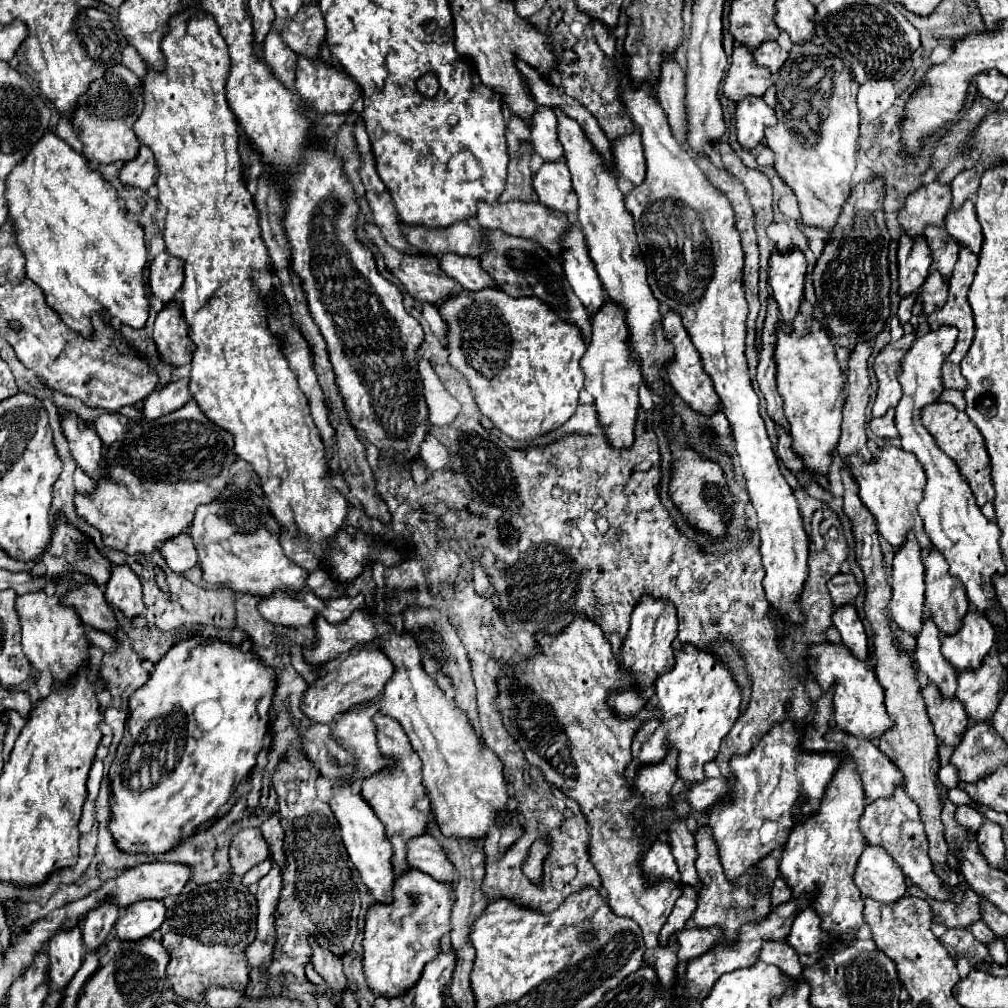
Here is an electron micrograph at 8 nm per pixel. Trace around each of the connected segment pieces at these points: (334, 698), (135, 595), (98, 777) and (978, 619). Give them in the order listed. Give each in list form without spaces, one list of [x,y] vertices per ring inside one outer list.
[[[367,651],[367,655],[353,655],[351,661],[335,661],[325,675],[321,675],[313,685],[307,687],[301,699],[301,711],[307,719],[317,723],[333,723],[335,715],[347,711],[349,707],[375,699],[381,695],[385,681],[393,675],[393,665],[381,651]]]
[[[127,565],[113,567],[111,579],[105,589],[105,599],[111,607],[117,607],[127,619],[135,619],[145,611],[141,581]]]
[[[95,759],[87,779],[88,801],[93,804],[103,780],[104,764],[101,760]]]
[[[967,611],[961,629],[941,639],[941,653],[957,669],[977,669],[989,649],[995,645],[995,627],[979,611]]]

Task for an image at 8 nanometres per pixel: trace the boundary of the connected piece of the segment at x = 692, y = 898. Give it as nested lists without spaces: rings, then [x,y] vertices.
[[[683,885],[683,895],[677,899],[667,923],[661,929],[661,935],[659,935],[661,945],[667,945],[671,935],[675,935],[677,931],[685,929],[685,923],[693,915],[695,909],[697,909],[697,891],[691,889],[689,885]]]

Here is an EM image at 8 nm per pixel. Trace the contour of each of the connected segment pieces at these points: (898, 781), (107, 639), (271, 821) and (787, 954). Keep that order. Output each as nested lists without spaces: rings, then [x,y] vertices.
[[[849,737],[847,755],[853,757],[857,763],[867,803],[873,803],[881,797],[891,797],[897,787],[903,787],[903,775],[897,771],[893,761],[875,747],[873,741]]]
[[[91,629],[91,631],[89,631],[89,635],[87,635],[87,639],[91,641],[91,645],[101,647],[103,651],[111,651],[111,649],[115,647],[115,639],[113,639],[109,633],[105,633],[105,631]]]
[[[271,815],[259,829],[261,829],[261,833],[263,833],[263,837],[265,837],[267,845],[269,845],[271,859],[283,867],[285,865],[285,853],[283,853],[283,837],[285,835],[283,835],[279,817]]]
[[[767,941],[761,949],[761,961],[777,965],[785,975],[799,977],[803,967],[799,963],[799,955],[783,941]]]

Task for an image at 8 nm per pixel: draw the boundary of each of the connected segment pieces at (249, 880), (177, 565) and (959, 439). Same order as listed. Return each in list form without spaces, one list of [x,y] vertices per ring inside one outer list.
[[[267,859],[267,861],[261,863],[261,865],[255,865],[255,867],[253,867],[245,877],[243,877],[243,883],[249,885],[249,887],[255,885],[261,877],[265,877],[265,875],[269,873],[269,867],[271,867],[271,859]]]
[[[183,531],[181,535],[163,543],[163,547],[159,551],[161,551],[163,559],[167,561],[167,565],[171,567],[171,571],[185,573],[187,569],[197,565],[197,551],[193,549],[191,543],[193,541],[189,539],[187,531]]]
[[[933,403],[923,409],[921,421],[927,427],[927,431],[935,437],[937,445],[957,463],[961,475],[967,479],[967,483],[973,489],[977,505],[983,507],[987,501],[993,501],[995,493],[993,493],[993,485],[991,485],[989,455],[985,453],[985,445],[983,445],[983,437],[979,433],[979,429],[973,425],[973,421],[969,421],[967,413],[957,411],[951,403]]]

